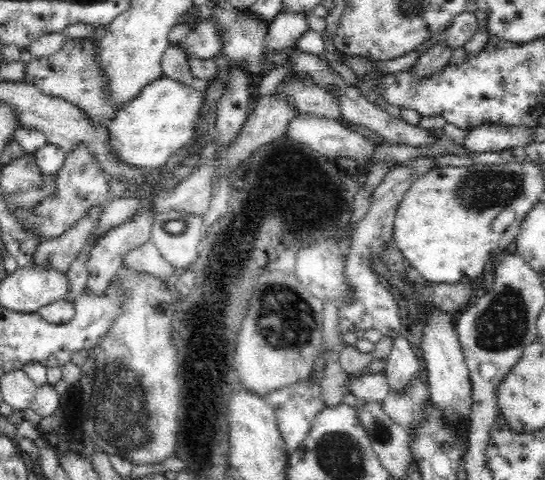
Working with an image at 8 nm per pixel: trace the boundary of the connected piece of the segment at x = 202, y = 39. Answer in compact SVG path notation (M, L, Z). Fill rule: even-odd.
M202 22L189 32L182 49L188 61L192 58L214 59L221 52L215 26L211 22Z

